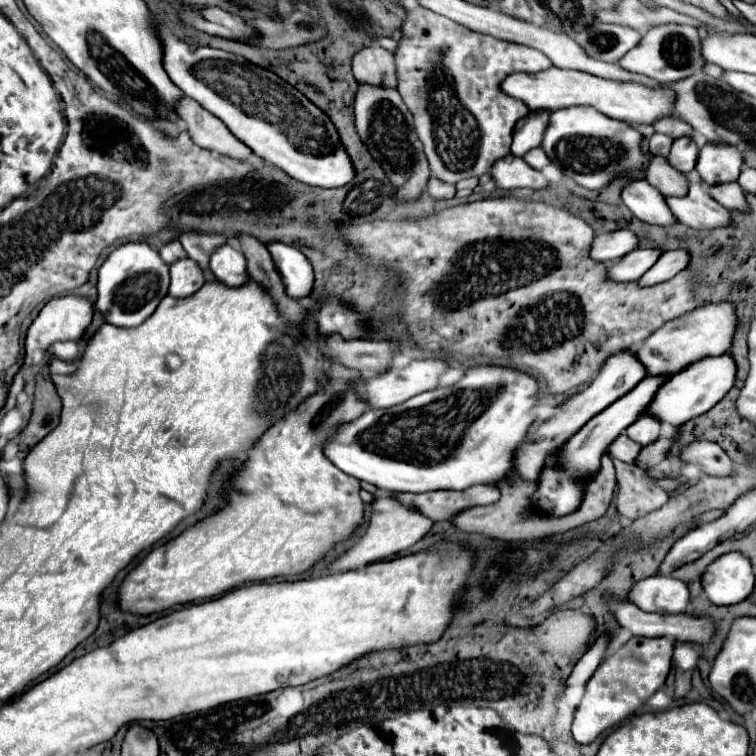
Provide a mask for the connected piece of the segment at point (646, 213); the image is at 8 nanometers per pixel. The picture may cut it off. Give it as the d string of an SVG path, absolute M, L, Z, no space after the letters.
M632 179L622 189L622 201L640 221L652 225L672 225L676 221L662 193L644 179Z

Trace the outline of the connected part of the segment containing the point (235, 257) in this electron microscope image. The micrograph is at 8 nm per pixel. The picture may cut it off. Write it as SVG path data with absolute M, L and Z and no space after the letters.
M224 243L212 251L208 265L210 265L210 271L214 273L214 277L230 287L242 285L248 279L244 255L228 243Z

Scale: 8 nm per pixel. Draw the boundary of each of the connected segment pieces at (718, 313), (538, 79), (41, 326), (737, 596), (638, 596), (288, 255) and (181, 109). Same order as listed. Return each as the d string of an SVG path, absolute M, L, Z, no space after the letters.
M720 301L720 303L706 303L696 307L682 317L668 321L664 327L654 331L636 353L638 359L646 365L648 375L674 375L682 371L686 365L700 361L706 355L722 355L732 347L732 337L736 331L738 319L734 311L734 303Z
M550 67L540 73L512 73L502 83L500 89L504 95L522 101L532 111L542 109L564 109L574 105L590 105L612 119L622 121L634 121L650 125L658 117L674 115L672 113L672 91L668 87L662 89L644 89L644 85L628 85L620 81L604 81L602 77L590 77L588 73L580 71L568 71L568 69L556 69Z
M62 295L48 301L38 315L34 317L32 325L28 327L26 335L26 357L32 351L42 349L46 351L54 341L74 339L78 341L84 335L84 329L92 321L92 303L80 295Z
M726 553L706 569L702 587L714 605L742 603L750 597L754 587L752 565L740 553Z
M654 575L638 581L626 599L648 613L686 613L690 593L678 579Z
M280 241L268 243L266 249L270 251L270 255L274 259L278 275L282 277L286 295L294 297L294 299L308 297L308 293L312 291L312 285L314 285L314 273L312 273L312 265L304 257L304 253L300 253L296 247L280 243Z
M182 97L176 103L174 111L178 119L186 123L190 139L196 145L204 149L214 149L234 159L248 159L252 155L252 151L242 145L242 141L236 141L236 137L228 133L228 127L222 125L218 117L212 117L212 113L200 109L200 105L196 105L196 101L192 101L190 97Z

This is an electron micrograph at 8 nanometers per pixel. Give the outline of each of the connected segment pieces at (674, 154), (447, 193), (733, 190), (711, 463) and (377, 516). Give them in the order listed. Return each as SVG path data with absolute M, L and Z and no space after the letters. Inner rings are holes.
M678 137L674 139L672 147L670 147L670 155L668 155L668 163L678 169L680 173L690 173L696 165L696 157L698 157L698 147L694 143L692 137Z
M432 177L430 183L428 183L428 193L436 201L446 201L446 199L452 199L456 195L456 187L444 185L442 181L436 181L436 177Z
M734 181L712 185L708 187L708 193L714 201L724 205L726 209L744 209L744 191Z
M698 441L688 445L682 453L682 459L698 465L704 473L712 477L732 477L732 473L736 471L732 459L716 443L708 441Z
M380 497L372 503L372 517L370 517L370 525L366 529L366 533L354 543L354 547L350 547L340 559L336 559L330 567L330 571L350 571L350 569L360 569L368 563L376 563L380 559L386 559L390 555L396 555L408 547L412 547L414 543L418 543L430 529L432 529L434 521L428 519L426 515L422 515L420 511L402 505L396 497Z

